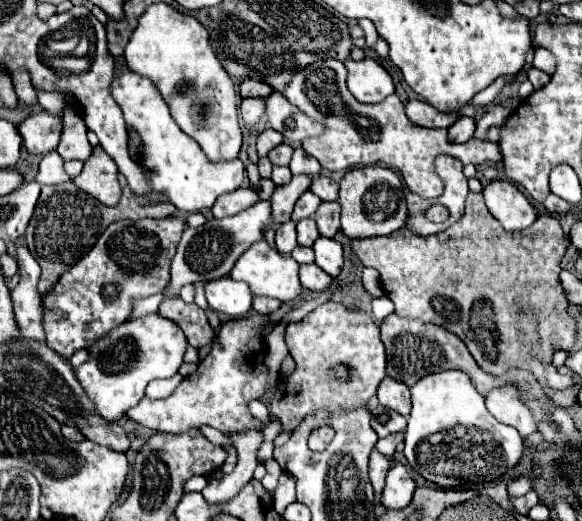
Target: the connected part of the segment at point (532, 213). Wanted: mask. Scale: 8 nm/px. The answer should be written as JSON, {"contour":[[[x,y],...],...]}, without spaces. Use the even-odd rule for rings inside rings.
{"contour":[[[492,180],[484,188],[484,200],[490,214],[506,230],[524,230],[538,218],[538,210],[528,198],[508,180]]]}

